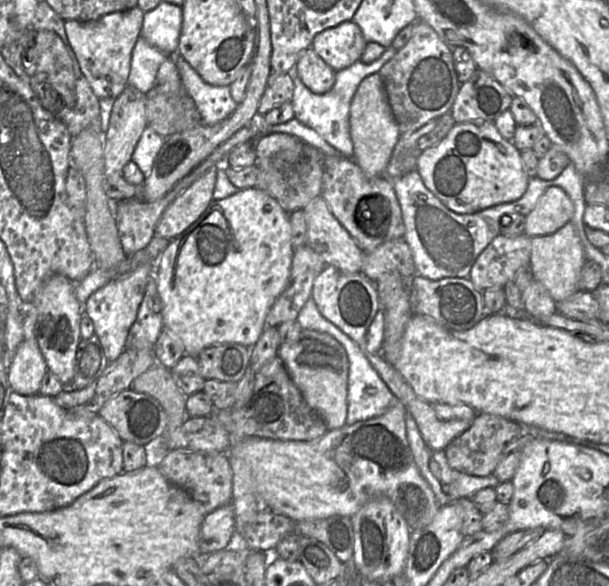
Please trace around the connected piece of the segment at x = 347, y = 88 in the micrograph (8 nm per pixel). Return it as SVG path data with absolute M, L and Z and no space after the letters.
M382 55L371 63L363 63L357 60L345 69L336 72L333 88L324 94L315 94L311 92L292 70L287 73L293 79L293 95L291 104L294 110L294 117L302 124L312 128L329 145L341 152L347 158L354 157L353 143L349 129L349 112L351 100L356 92L360 82L371 74L378 73L378 68L382 67L383 61L380 61Z

